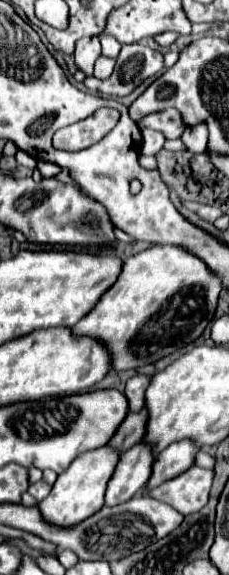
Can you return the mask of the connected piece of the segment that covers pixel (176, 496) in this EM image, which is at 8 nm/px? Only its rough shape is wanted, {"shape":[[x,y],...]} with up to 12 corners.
{"shape":[[193,465],[147,495],[183,515],[205,507],[213,471]]}

